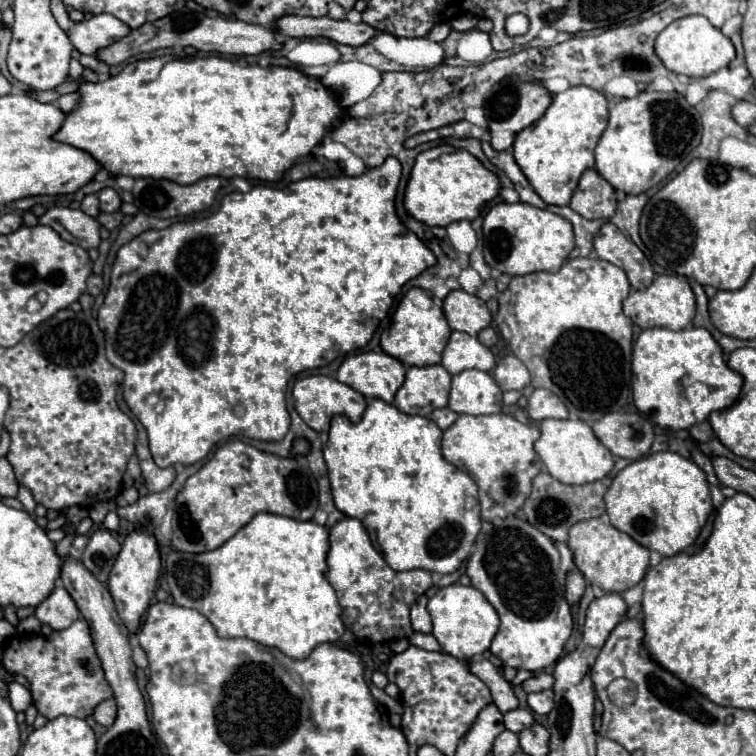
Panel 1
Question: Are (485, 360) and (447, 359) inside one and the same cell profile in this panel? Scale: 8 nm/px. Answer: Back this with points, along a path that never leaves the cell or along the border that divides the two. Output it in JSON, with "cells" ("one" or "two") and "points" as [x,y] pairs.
{"cells":"one","points":[[477,349],[461,363]]}

